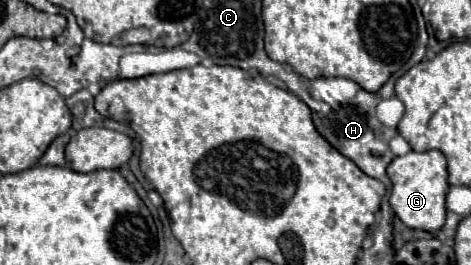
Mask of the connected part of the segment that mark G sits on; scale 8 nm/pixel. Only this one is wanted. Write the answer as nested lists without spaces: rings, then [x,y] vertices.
[[[409,151],[403,157],[395,157],[391,165],[387,167],[387,175],[393,183],[393,191],[389,197],[389,203],[395,211],[395,215],[411,229],[423,229],[429,233],[435,233],[445,223],[445,195],[449,189],[447,183],[447,161],[441,151]]]

